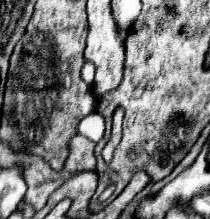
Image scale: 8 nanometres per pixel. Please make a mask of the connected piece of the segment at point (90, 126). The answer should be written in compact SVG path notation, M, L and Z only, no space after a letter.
M94 114L94 116L88 116L82 120L82 124L78 124L78 132L84 134L86 138L90 138L94 144L98 144L104 136L104 118L102 114Z

